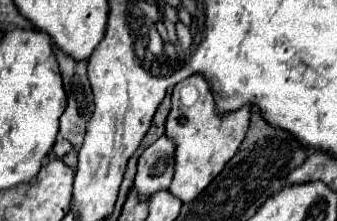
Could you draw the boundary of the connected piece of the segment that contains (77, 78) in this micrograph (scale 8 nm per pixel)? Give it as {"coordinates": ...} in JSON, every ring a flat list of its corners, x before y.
{"coordinates":[[54,49,54,51,58,57,64,89,68,95,68,107,64,115,60,117,60,135,68,139,74,149,78,149,78,139,84,139,86,123,92,117,94,95,92,95,88,75,86,75,86,63,72,61,64,53,60,53,60,49]]}

